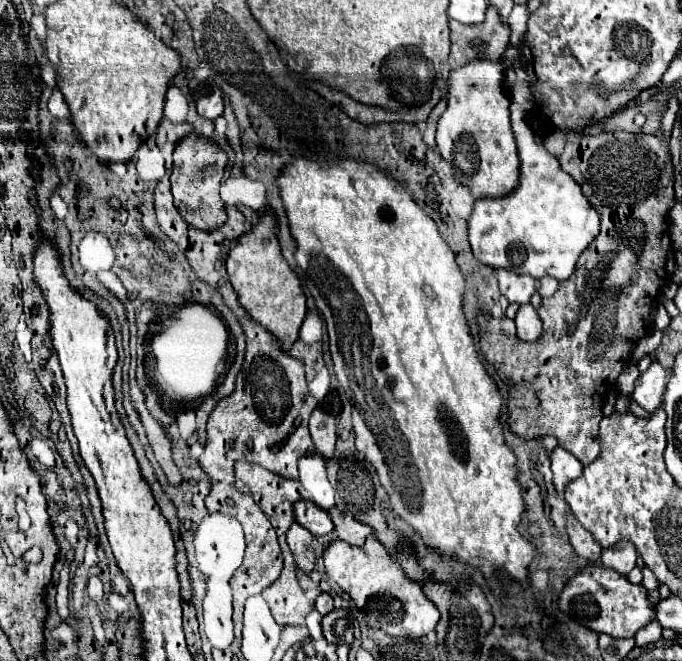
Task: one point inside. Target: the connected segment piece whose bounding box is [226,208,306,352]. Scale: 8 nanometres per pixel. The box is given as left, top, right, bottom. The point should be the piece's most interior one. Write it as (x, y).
(267, 287)

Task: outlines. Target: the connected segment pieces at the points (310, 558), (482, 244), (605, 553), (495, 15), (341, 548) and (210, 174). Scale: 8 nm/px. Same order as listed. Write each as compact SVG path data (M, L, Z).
M292 524L292 530L288 530L286 540L288 540L288 546L294 554L298 568L302 572L310 574L314 570L314 562L316 562L316 554L312 554L312 548L310 548L314 536L306 528L302 528L300 524Z
M526 70L515 73L517 81L511 90L510 119L522 160L520 186L504 198L482 198L474 204L468 222L468 240L474 256L496 270L508 268L516 274L530 274L536 280L542 276L566 280L578 256L600 232L600 216L576 180L560 168L558 158L546 150L542 140L536 138L527 125L524 116L534 106L530 79Z
M620 540L612 548L602 550L600 562L606 568L612 568L612 570L620 572L622 576L626 576L636 566L636 558L638 558L638 552L636 552L634 544L628 542L628 540Z
M488 6L482 24L464 26L450 20L450 38L452 66L464 66L472 60L498 60L510 42L510 26L502 22L496 6Z
M368 536L362 548L344 544L342 540L332 542L324 550L324 566L328 576L350 594L356 606L364 612L368 626L378 626L390 636L422 638L432 632L440 620L440 612L422 592L422 584L410 580L404 570L390 558L388 550L376 536Z
M190 132L178 140L174 148L174 168L170 182L172 182L174 204L190 226L210 232L226 222L226 206L218 194L226 166L228 166L228 156L216 144L214 138L204 136L200 132Z

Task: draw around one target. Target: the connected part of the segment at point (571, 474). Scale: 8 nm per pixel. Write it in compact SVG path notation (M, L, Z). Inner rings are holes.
M556 446L550 452L550 462L552 462L552 472L554 472L554 488L556 492L564 492L564 488L568 486L568 482L576 480L576 476L580 476L582 472L582 464L580 460L576 460L568 450Z

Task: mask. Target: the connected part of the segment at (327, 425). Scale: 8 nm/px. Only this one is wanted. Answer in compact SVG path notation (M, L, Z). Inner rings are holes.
M314 408L310 414L310 434L316 450L324 458L332 458L336 444L336 418L322 408Z

